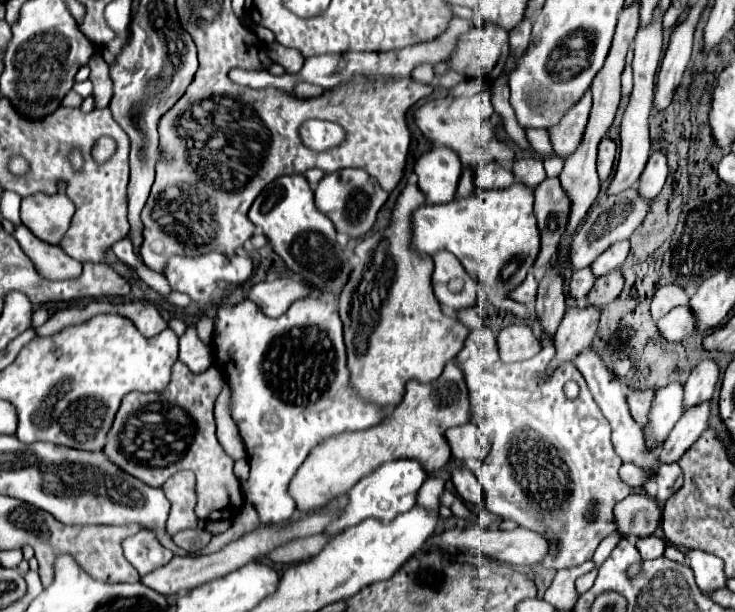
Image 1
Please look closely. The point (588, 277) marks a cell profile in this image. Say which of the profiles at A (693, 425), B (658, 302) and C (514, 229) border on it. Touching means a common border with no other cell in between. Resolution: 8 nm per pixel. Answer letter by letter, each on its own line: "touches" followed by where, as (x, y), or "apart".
A: apart
B: apart
C: apart

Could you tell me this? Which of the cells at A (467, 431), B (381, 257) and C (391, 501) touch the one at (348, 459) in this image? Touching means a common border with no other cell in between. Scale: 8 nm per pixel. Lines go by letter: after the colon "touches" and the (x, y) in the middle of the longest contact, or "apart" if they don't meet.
A: touches (447, 439)
B: touches (421, 381)
C: touches (387, 461)

